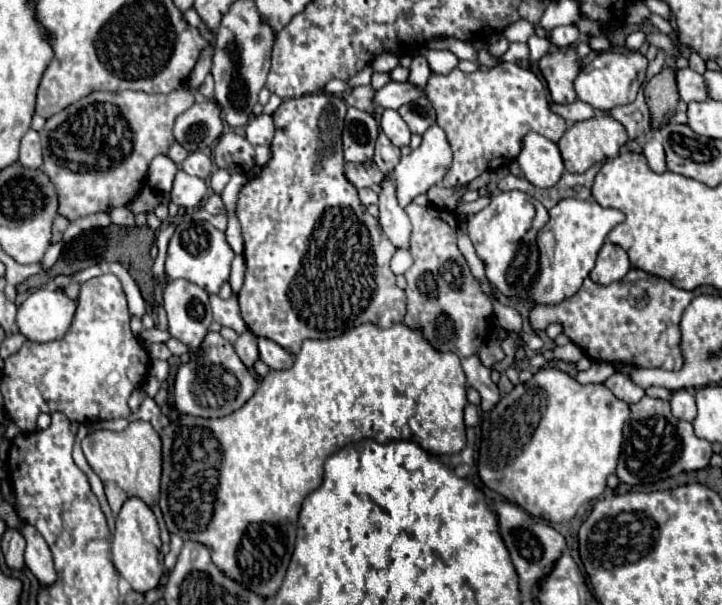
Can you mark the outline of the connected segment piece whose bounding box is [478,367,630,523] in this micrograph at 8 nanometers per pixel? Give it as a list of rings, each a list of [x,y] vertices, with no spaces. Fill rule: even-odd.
[[[544,367],[532,375],[530,383],[542,387],[546,391],[546,411],[542,411],[542,419],[538,419],[538,427],[534,427],[534,435],[530,435],[530,443],[506,463],[506,467],[498,467],[498,471],[478,471],[484,485],[508,501],[514,501],[530,515],[544,519],[548,523],[562,523],[576,515],[578,507],[600,497],[606,489],[606,477],[616,471],[616,463],[622,447],[622,427],[630,417],[630,405],[618,399],[606,385],[602,383],[578,383],[566,371],[556,367]]]

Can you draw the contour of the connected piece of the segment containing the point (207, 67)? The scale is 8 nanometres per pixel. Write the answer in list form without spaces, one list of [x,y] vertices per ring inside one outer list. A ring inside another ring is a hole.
[[[213,48],[204,49],[187,80],[190,88],[198,89],[210,73],[212,66]]]

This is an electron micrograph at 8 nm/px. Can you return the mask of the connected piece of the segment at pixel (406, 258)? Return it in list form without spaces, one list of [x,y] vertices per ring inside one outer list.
[[[398,249],[396,253],[394,253],[394,257],[392,257],[392,271],[396,273],[396,275],[402,275],[402,273],[406,273],[406,269],[412,265],[412,255],[410,255],[410,251],[408,249]]]

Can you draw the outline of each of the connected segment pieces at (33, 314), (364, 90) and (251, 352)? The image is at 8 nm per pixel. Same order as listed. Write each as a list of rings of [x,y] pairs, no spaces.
[[[58,275],[50,281],[52,287],[42,287],[38,291],[34,291],[20,307],[18,307],[18,315],[16,315],[16,325],[18,325],[18,331],[34,341],[34,343],[50,343],[50,341],[56,341],[56,339],[62,339],[72,323],[72,317],[74,317],[74,311],[76,311],[76,301],[68,299],[60,289],[68,287],[70,285],[70,277],[66,275]]]
[[[364,85],[364,87],[354,87],[348,97],[346,103],[350,107],[356,107],[360,111],[366,111],[370,115],[376,115],[376,105],[374,105],[374,93],[376,89],[372,85]]]
[[[246,331],[246,333],[242,333],[242,335],[238,337],[238,341],[234,343],[234,349],[236,349],[238,357],[242,359],[242,363],[244,363],[248,369],[252,369],[252,365],[254,365],[256,359],[258,359],[258,345],[256,345],[256,341],[258,341],[258,337],[256,337],[252,331]]]

